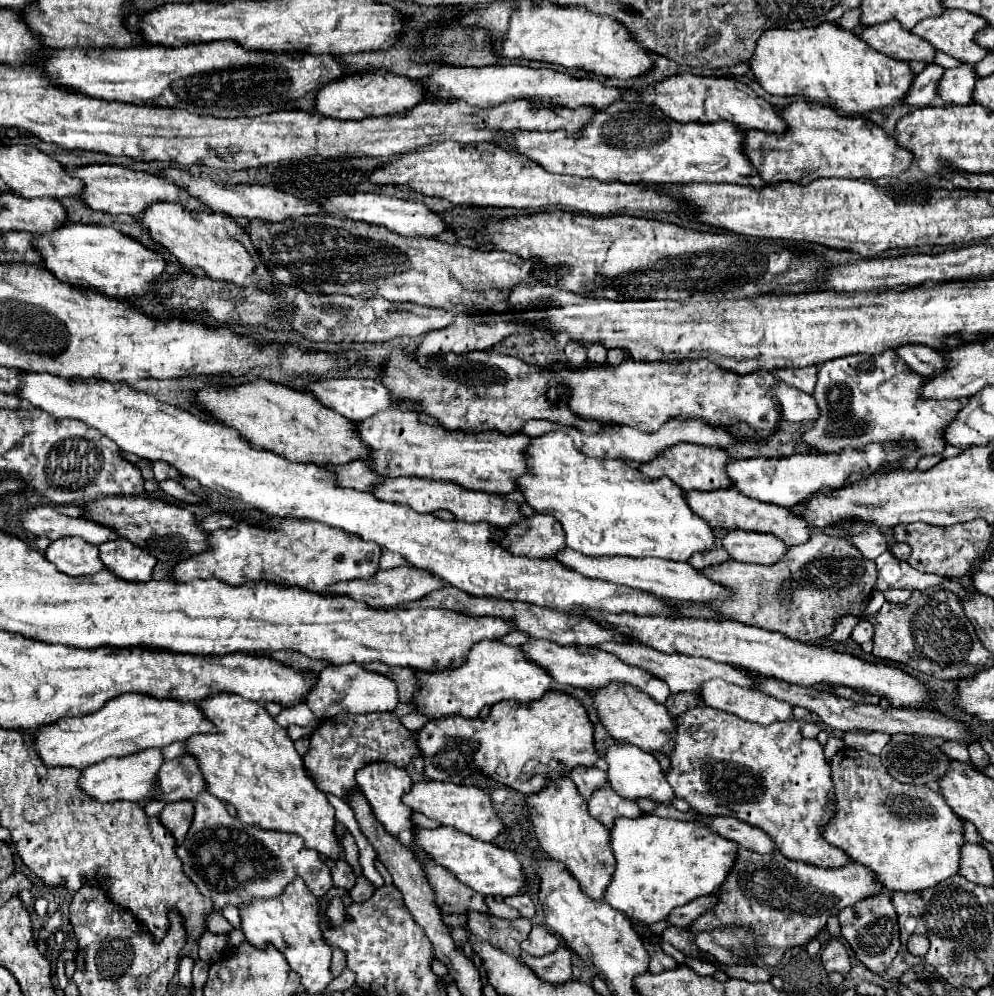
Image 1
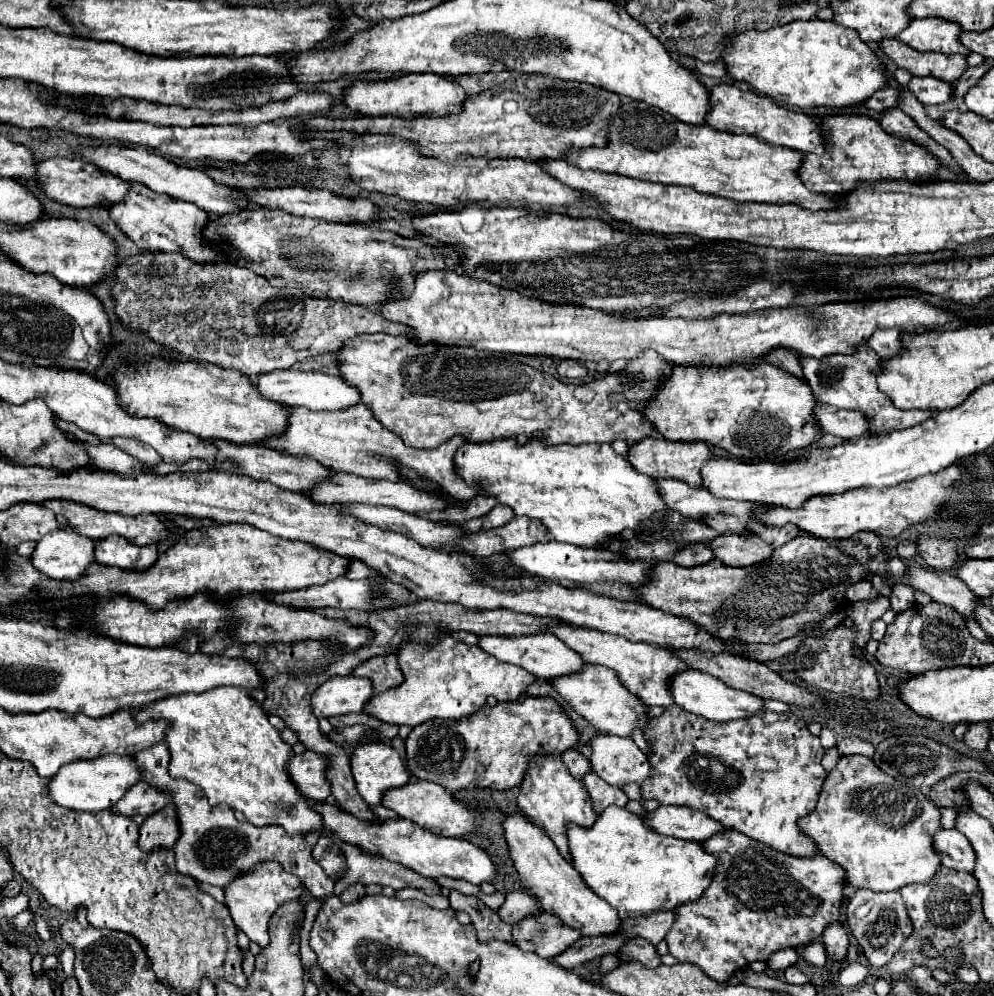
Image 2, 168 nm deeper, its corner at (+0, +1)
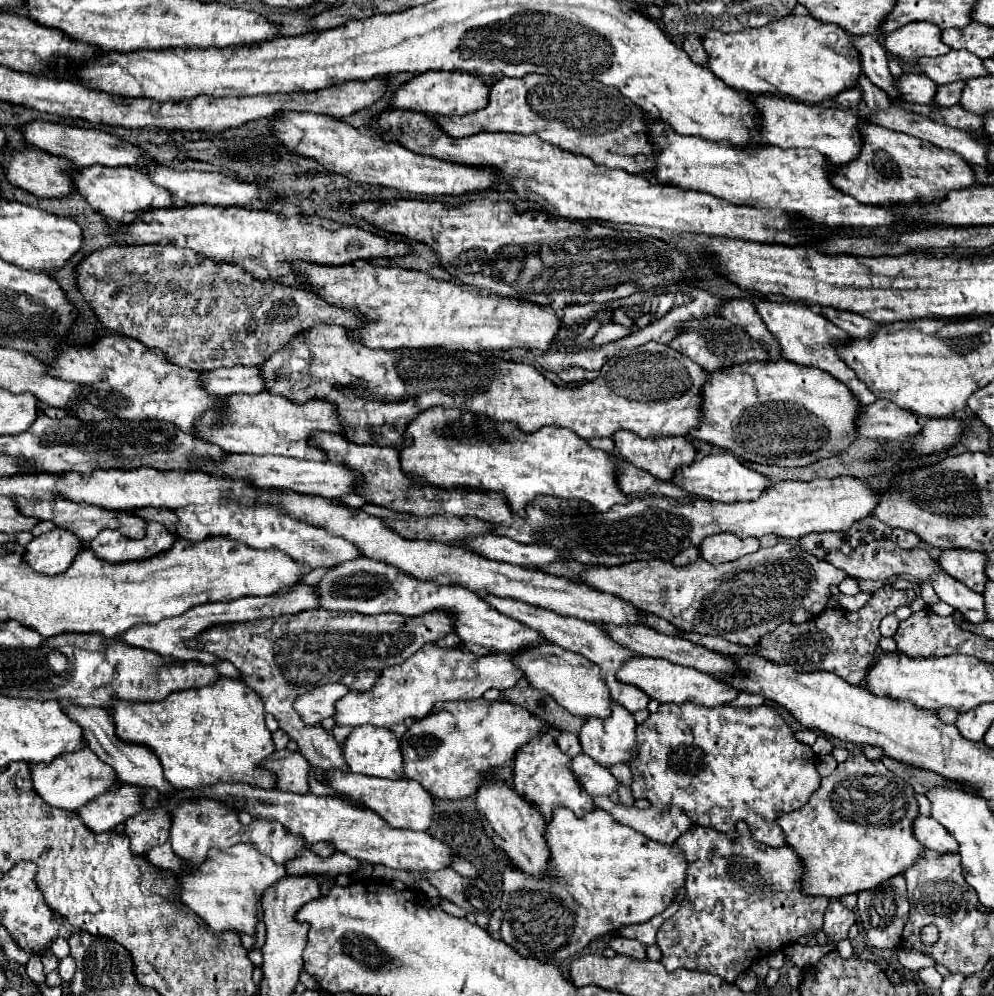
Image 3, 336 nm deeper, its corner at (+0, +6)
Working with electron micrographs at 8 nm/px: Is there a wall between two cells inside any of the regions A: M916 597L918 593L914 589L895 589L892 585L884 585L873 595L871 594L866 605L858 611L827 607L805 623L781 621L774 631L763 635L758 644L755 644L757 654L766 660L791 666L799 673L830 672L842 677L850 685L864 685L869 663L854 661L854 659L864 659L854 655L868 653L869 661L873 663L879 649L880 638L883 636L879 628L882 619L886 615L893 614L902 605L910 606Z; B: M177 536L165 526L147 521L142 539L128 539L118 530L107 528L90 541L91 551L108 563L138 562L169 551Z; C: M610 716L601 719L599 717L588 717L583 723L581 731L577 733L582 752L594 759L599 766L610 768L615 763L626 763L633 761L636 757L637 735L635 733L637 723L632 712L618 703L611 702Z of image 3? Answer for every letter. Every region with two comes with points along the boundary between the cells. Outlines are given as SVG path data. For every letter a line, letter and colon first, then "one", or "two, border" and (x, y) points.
A: one
B: one
C: one

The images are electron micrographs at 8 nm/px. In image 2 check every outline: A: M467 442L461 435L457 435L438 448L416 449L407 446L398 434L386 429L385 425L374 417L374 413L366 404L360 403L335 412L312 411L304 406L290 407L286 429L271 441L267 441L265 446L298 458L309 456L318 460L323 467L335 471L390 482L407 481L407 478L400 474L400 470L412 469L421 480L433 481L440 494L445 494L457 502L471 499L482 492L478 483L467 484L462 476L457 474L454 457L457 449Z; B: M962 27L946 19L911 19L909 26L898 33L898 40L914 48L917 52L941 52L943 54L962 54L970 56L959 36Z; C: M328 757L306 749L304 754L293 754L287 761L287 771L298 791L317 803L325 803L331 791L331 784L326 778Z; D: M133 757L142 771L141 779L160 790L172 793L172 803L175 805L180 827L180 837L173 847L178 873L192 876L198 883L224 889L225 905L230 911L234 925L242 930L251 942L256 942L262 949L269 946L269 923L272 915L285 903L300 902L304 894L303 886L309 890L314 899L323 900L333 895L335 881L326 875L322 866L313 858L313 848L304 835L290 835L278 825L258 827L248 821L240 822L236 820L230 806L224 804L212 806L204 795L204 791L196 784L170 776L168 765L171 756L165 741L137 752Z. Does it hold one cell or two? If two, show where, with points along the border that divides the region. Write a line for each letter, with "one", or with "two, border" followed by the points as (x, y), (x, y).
A: one
B: one
C: one
D: two, border (303, 885), (278, 862), (266, 860), (253, 870), (234, 879), (225, 889)

